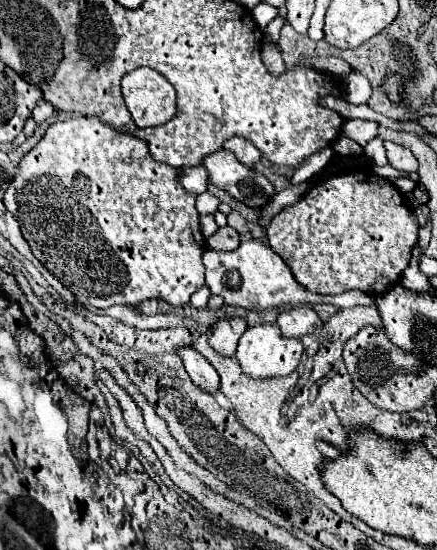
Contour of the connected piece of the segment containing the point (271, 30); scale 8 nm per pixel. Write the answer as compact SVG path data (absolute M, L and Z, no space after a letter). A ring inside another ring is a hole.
M283 16L271 20L271 22L263 28L263 38L269 38L275 46L279 46L279 30L281 30L283 24L285 24L285 18L283 18Z

